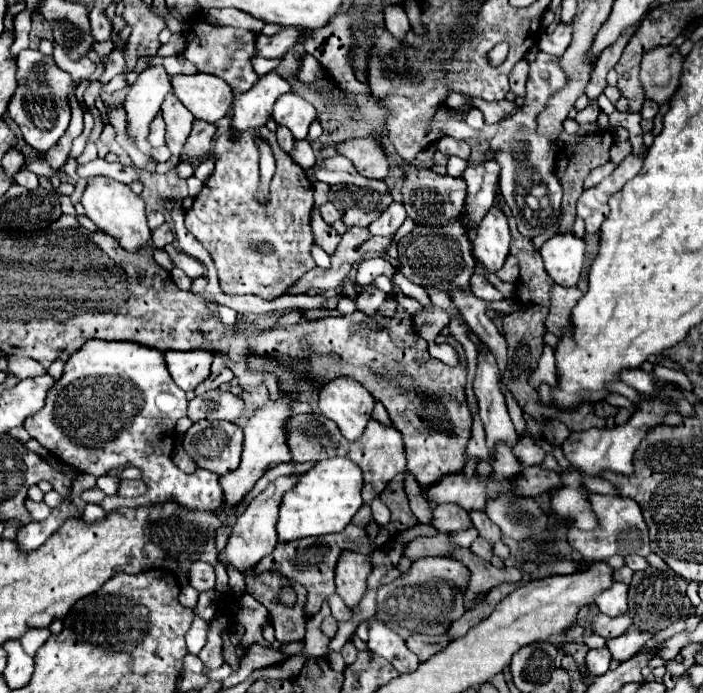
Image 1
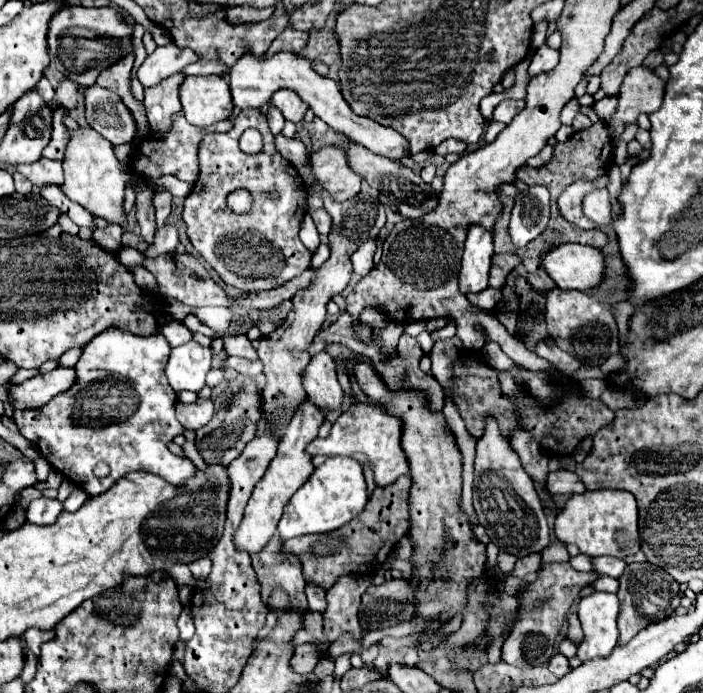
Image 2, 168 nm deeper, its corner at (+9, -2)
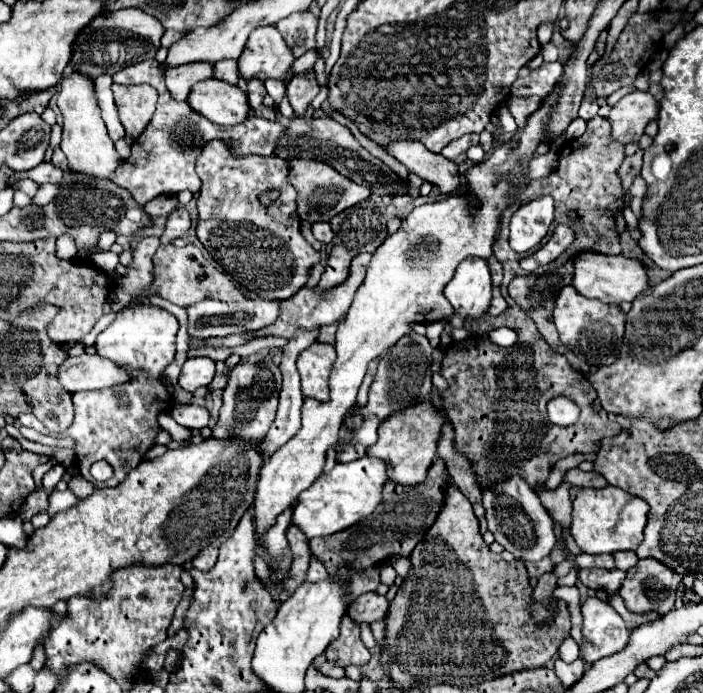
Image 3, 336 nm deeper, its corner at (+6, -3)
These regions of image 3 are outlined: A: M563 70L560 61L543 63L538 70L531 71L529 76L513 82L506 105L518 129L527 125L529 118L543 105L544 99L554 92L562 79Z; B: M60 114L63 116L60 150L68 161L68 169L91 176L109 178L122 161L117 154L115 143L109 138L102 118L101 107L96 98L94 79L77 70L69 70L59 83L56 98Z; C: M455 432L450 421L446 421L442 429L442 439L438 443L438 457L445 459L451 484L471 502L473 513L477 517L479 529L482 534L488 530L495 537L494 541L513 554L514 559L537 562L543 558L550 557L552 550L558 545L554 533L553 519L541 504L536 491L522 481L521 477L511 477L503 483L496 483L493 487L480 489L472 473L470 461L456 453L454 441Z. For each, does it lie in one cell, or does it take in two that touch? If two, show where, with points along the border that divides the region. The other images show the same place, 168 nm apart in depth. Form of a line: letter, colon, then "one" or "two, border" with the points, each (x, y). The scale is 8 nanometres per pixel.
A: two, border (510, 97), (535, 94), (544, 98)
B: one
C: two, border (482, 489), (481, 500), (488, 529)

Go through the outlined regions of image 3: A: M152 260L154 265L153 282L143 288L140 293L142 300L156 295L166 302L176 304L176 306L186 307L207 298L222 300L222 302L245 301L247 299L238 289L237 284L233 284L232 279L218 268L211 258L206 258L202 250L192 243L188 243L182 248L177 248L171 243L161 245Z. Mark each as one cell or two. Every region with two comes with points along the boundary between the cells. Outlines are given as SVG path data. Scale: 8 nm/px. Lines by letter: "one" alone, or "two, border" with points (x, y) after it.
A: one

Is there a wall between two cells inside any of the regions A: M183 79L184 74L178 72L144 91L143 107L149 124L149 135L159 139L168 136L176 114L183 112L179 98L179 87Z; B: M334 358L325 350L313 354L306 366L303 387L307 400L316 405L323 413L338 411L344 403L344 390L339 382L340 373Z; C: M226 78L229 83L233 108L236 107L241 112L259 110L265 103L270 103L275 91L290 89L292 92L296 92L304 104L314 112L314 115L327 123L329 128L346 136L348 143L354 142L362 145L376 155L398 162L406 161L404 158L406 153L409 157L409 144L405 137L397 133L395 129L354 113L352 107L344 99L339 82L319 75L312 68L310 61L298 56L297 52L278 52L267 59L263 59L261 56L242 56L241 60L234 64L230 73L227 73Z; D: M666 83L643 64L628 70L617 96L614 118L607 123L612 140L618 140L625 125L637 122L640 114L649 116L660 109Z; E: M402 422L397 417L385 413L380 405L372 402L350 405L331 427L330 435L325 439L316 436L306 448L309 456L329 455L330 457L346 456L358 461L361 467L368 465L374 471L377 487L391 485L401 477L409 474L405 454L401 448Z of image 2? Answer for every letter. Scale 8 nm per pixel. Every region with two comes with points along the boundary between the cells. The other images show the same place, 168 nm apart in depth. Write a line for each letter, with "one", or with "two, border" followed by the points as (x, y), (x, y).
A: one
B: one
C: one
D: one
E: one

